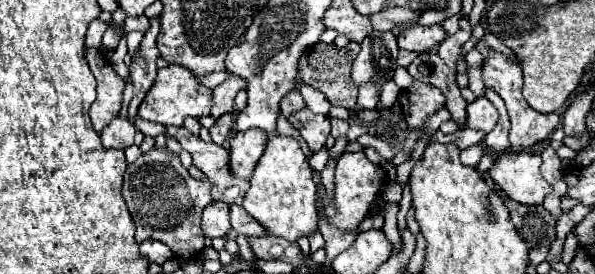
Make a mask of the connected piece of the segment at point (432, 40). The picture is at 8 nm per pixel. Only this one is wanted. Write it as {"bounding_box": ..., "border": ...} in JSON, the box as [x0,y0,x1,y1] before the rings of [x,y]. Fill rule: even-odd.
{"bounding_box":[397,24,447,52],"border":[[[441,24],[435,26],[411,26],[405,28],[399,36],[397,42],[401,48],[411,50],[411,52],[427,52],[441,44],[447,38],[447,32]]]}

